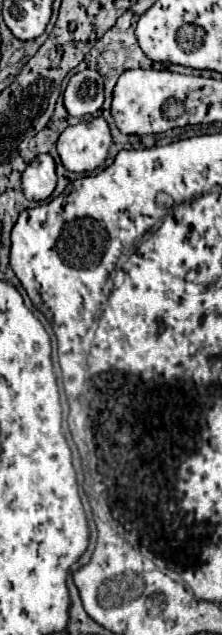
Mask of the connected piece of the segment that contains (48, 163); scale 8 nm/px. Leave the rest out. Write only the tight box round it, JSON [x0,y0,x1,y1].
[22,155,56,201]

